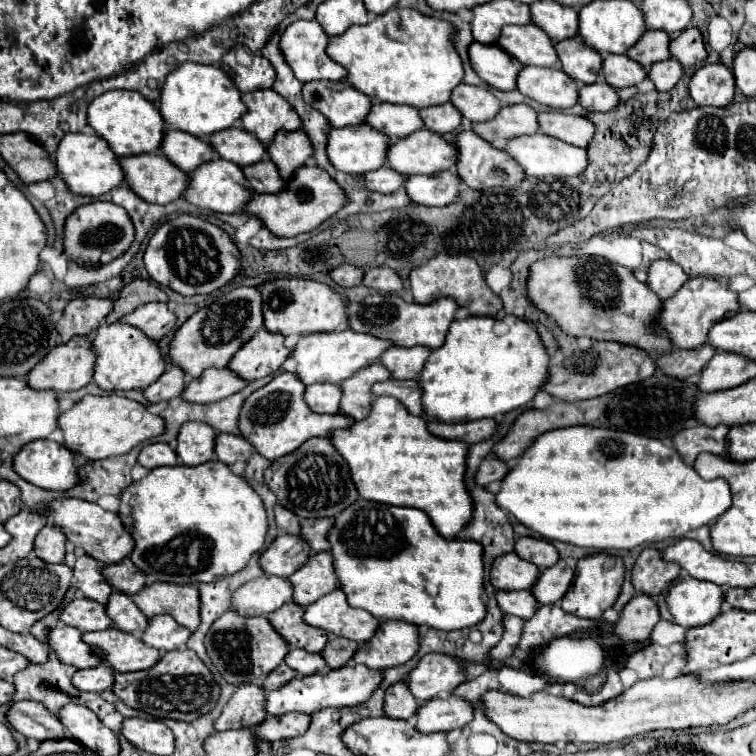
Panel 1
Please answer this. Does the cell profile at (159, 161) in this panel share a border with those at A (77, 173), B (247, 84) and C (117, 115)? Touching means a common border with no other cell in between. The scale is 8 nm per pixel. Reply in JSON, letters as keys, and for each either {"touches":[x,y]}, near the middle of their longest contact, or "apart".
{"A":{"touches":[122,169]},"B":"apart","C":{"touches":[139,153]}}

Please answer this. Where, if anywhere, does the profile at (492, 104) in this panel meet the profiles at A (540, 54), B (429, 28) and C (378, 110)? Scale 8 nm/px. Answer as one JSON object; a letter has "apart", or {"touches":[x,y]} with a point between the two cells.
{"A":"apart","B":{"touches":[453,89]},"C":"apart"}

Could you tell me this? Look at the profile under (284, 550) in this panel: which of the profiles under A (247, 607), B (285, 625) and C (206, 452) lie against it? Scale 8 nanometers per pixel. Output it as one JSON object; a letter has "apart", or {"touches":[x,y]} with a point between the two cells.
{"A":{"touches":[276,575]},"B":"apart","C":"apart"}

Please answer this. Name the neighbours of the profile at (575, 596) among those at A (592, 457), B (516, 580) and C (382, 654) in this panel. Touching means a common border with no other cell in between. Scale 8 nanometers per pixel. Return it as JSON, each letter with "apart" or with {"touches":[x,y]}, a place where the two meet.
{"A":{"touches":[604,550]},"B":"apart","C":"apart"}

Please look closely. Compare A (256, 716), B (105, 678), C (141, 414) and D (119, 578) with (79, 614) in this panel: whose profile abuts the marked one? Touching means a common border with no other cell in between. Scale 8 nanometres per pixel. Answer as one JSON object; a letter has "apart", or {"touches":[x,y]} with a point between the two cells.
{"A":"apart","B":"apart","C":"apart","D":"apart"}

